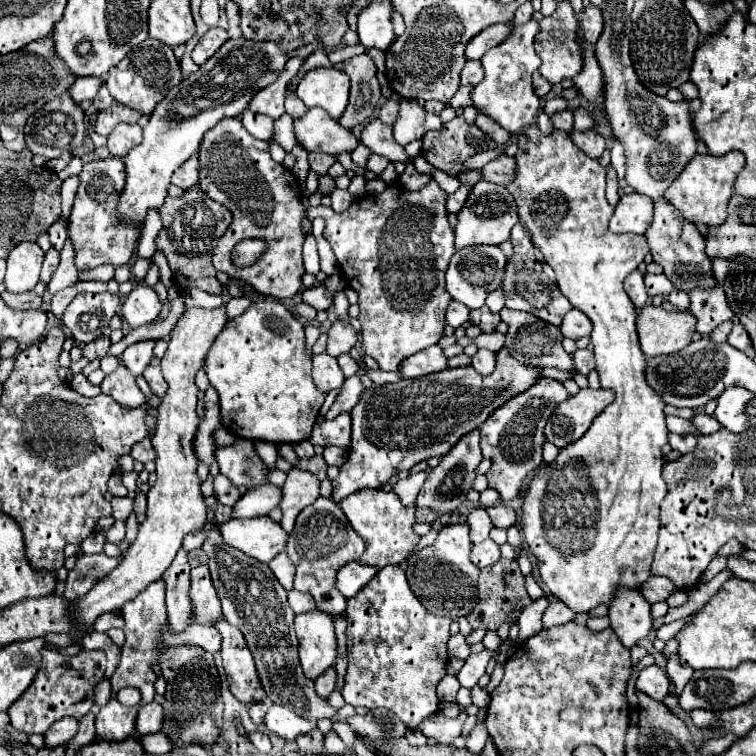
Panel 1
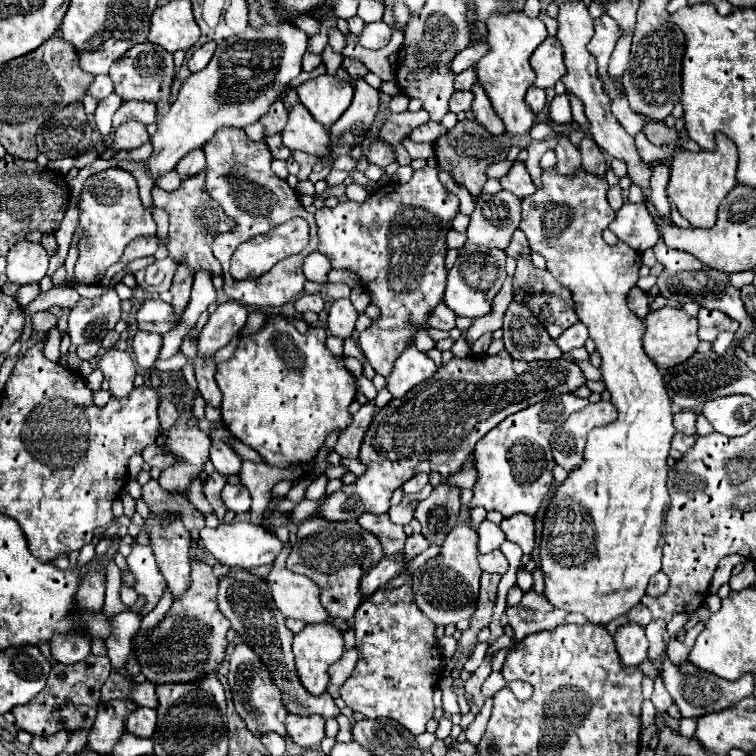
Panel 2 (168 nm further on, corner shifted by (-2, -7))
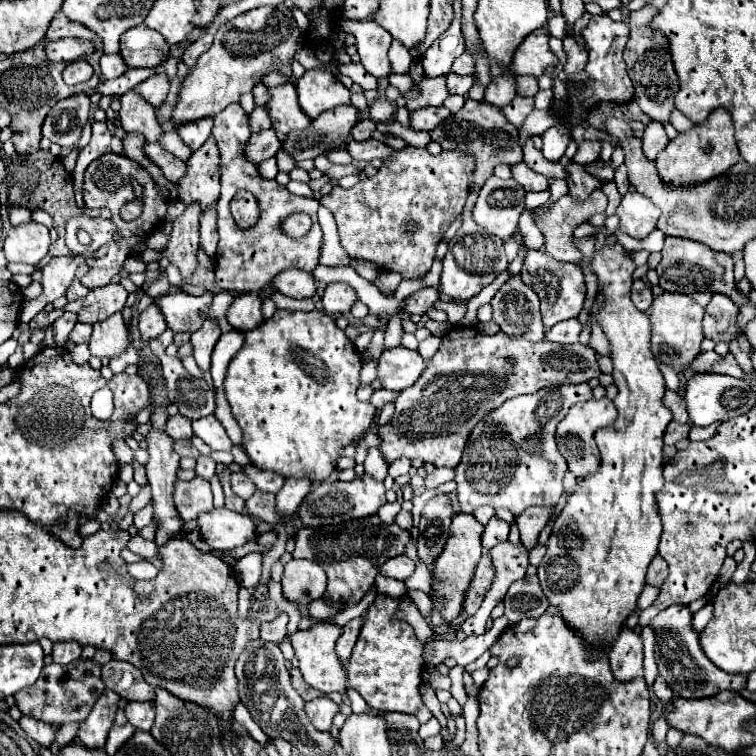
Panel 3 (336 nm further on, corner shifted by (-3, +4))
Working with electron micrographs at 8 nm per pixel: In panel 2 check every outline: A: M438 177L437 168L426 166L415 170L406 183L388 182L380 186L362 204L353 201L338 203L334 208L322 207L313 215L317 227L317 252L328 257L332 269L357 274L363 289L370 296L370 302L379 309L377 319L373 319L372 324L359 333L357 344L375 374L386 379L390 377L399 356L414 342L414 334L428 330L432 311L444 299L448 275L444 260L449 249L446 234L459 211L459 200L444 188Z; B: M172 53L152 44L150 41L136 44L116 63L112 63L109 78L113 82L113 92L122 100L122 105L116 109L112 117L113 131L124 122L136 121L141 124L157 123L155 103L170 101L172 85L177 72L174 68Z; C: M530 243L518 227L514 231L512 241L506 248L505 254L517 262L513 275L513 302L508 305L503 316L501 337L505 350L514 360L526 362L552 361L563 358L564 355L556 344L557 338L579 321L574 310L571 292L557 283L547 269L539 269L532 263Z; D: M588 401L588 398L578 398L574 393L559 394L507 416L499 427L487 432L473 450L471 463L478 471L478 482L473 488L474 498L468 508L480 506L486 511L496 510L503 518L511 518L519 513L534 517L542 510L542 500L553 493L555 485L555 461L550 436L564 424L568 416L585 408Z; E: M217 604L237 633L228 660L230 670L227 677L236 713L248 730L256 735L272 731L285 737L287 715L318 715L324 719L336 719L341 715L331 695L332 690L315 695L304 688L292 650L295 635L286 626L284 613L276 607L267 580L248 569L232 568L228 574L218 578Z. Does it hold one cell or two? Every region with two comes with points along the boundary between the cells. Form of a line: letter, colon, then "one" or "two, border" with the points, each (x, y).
A: one
B: two, border (122, 101), (135, 99), (154, 103)
C: two, border (513, 301), (521, 303), (545, 327), (547, 333), (554, 340)
D: one
E: two, border (237, 638), (257, 655), (265, 667), (272, 683), (280, 692), (280, 701), (287, 714)

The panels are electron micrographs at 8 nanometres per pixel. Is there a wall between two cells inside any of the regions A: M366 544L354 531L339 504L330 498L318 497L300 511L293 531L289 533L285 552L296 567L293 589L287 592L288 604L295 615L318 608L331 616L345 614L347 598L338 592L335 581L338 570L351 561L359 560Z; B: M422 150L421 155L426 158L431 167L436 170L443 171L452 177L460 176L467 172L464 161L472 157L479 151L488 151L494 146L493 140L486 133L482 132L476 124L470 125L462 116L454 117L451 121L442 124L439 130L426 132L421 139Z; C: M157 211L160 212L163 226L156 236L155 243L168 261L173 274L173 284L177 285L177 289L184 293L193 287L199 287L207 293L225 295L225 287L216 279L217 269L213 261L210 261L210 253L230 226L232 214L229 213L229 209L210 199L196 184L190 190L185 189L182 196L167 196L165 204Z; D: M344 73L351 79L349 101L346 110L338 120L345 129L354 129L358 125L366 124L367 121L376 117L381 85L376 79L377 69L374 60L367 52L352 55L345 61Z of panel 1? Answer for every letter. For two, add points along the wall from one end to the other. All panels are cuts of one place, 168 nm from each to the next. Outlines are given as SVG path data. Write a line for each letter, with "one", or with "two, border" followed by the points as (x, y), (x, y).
A: two, border (293, 589), (296, 588), (302, 592), (307, 592), (317, 607)
B: one
C: one
D: one

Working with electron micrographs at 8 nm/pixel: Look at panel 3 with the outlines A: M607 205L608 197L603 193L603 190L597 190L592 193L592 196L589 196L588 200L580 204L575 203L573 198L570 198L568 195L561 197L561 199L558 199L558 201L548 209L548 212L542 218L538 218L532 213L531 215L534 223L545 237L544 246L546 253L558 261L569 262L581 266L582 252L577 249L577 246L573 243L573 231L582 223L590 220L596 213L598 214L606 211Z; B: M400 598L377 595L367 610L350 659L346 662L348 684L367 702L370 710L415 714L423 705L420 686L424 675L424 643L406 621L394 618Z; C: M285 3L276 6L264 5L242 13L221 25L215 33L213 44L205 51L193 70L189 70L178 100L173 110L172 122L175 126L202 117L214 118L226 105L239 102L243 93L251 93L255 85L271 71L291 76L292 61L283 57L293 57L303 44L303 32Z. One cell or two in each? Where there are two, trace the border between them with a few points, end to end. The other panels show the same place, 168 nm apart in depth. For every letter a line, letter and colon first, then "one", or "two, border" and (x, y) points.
A: one
B: one
C: one

